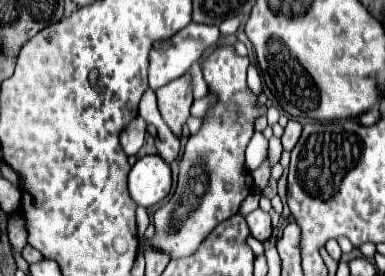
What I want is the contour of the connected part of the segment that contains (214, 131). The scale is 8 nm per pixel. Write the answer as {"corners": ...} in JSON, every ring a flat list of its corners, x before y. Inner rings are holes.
{"corners":[[219,47,215,49,205,61,203,61,203,77,209,85,209,91,215,91,219,101,217,105,205,115,205,123,199,129,199,133,191,135,183,155,179,159,179,183,177,183,177,191,175,195,169,199,167,205,163,205,155,215,155,237,149,241,153,247,163,249,165,253,169,253,171,257,187,257,191,253,197,251,199,243,225,219,229,219,231,215,235,215,239,211,239,205,243,203,243,199,251,193,253,187,253,179,249,175,249,171,245,169,245,147,249,143,249,139,253,137,253,123,259,115,265,115,267,109,259,107,255,109,255,101,257,97,247,89,247,67,249,67,249,57,235,55,233,47]]}

